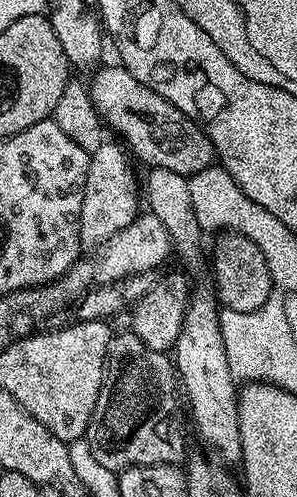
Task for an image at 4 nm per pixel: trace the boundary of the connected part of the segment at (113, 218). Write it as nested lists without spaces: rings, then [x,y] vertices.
[[[103,140],[100,148],[93,150],[90,156],[88,180],[84,184],[84,204],[80,212],[80,237],[83,247],[86,248],[90,248],[90,246],[94,246],[93,248],[101,247],[112,236],[116,236],[116,232],[128,228],[128,224],[132,224],[132,220],[137,218],[140,213],[140,207],[138,207],[138,202],[140,206],[139,175],[138,178],[134,175],[134,168],[130,164],[132,160],[127,151],[117,141],[114,142]]]

